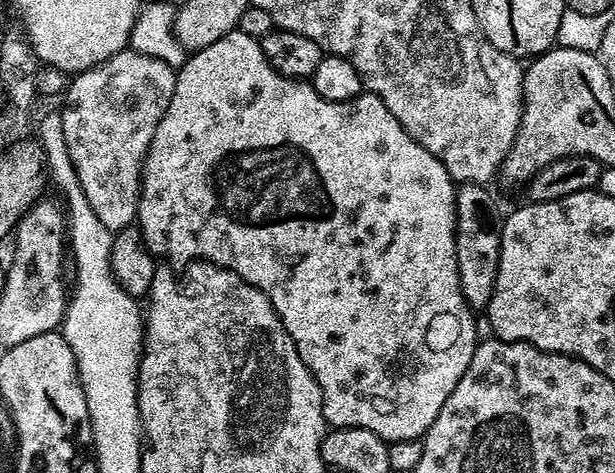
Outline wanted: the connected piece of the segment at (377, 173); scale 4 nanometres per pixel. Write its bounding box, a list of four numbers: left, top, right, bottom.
[136,31,476,443]

